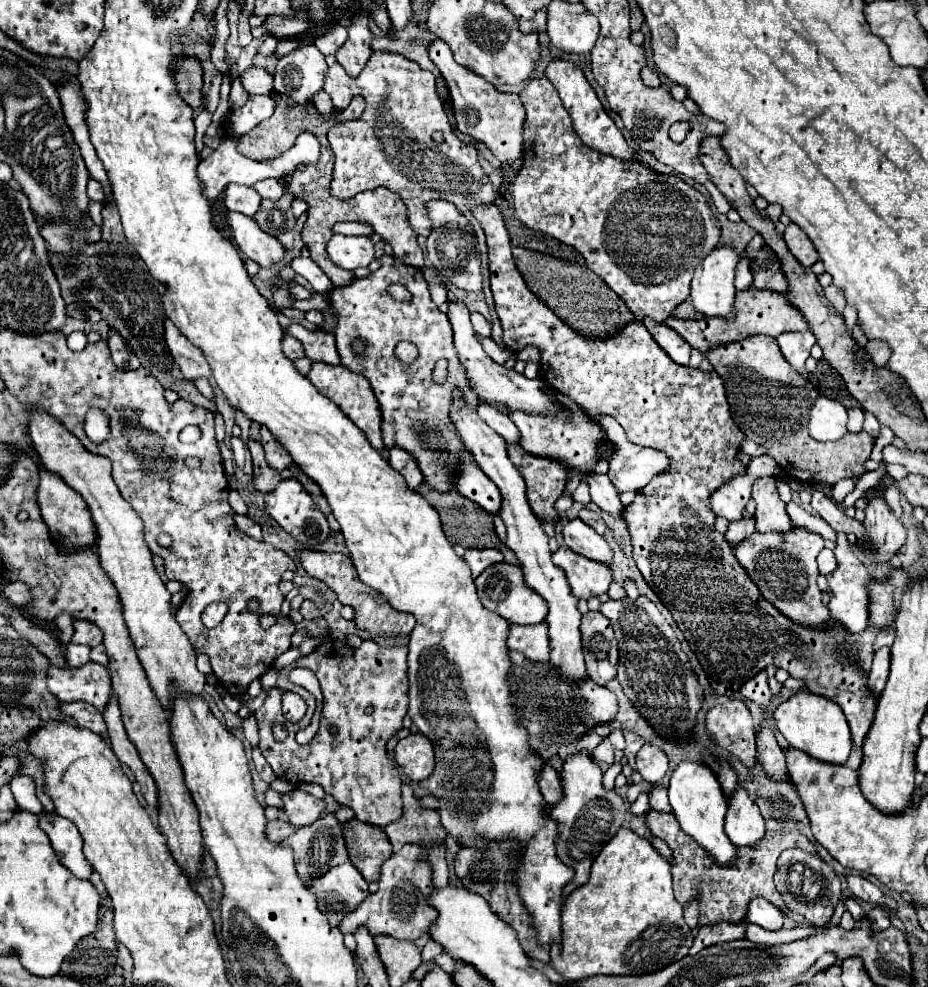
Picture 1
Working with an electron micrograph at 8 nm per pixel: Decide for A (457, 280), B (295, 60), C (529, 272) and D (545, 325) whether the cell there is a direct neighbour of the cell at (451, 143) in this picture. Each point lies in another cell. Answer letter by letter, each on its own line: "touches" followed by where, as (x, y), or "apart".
A: touches (439, 199)
B: touches (326, 72)
C: apart
D: touches (481, 205)

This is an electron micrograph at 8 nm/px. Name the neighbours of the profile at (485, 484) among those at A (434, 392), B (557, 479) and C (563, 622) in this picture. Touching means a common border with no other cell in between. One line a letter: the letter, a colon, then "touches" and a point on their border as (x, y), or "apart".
A: touches (459, 465)
B: apart
C: touches (495, 485)

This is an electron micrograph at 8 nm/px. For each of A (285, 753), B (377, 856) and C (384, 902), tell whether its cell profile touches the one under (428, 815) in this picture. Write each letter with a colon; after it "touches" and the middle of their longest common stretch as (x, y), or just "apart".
A: touches (402, 806)
B: touches (388, 839)
C: touches (411, 843)

